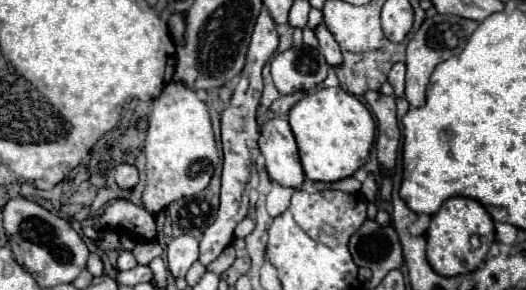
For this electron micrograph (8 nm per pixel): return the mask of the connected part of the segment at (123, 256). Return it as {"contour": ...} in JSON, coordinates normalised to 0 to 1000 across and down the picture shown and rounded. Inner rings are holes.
{"contour":[[[245,862],[230,869],[226,890],[222,890],[222,931],[249,931],[260,917],[260,897],[253,890],[253,876]]]}

